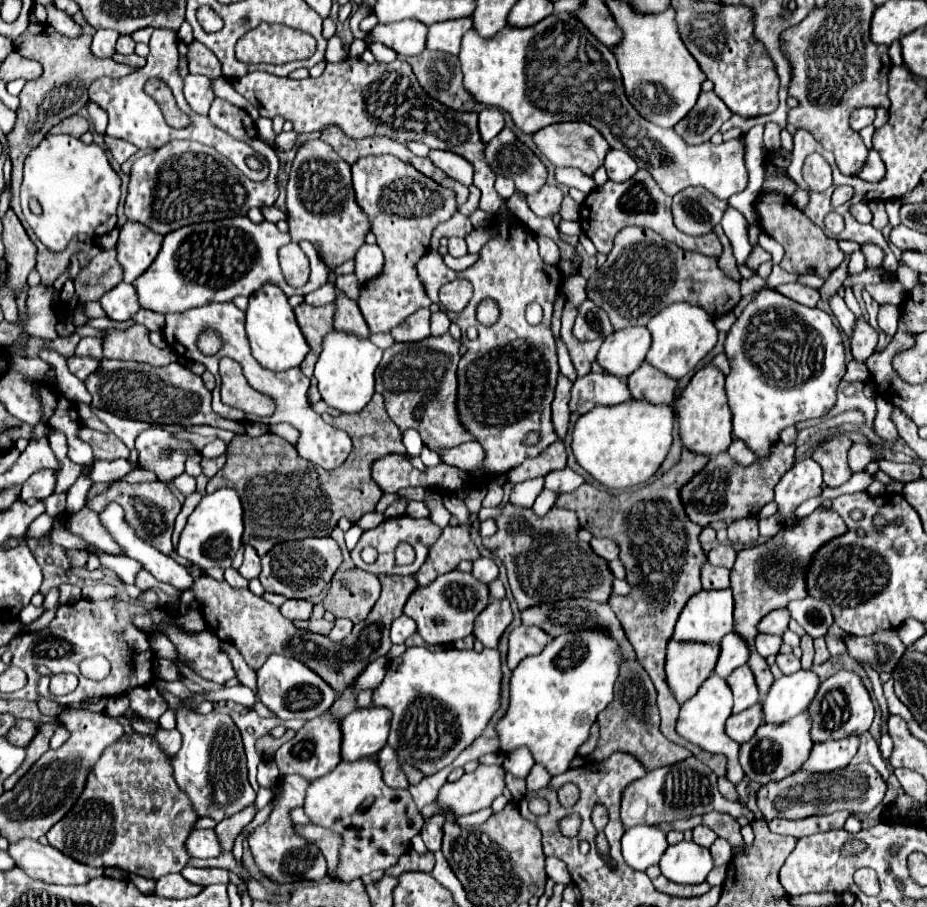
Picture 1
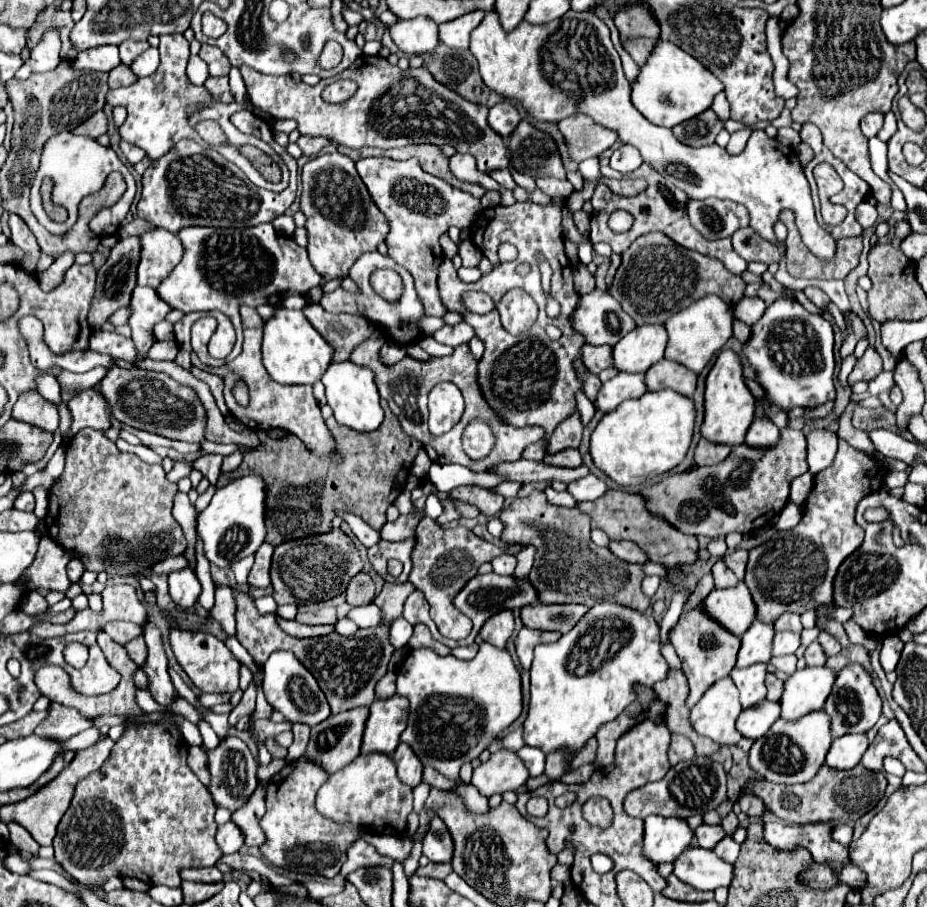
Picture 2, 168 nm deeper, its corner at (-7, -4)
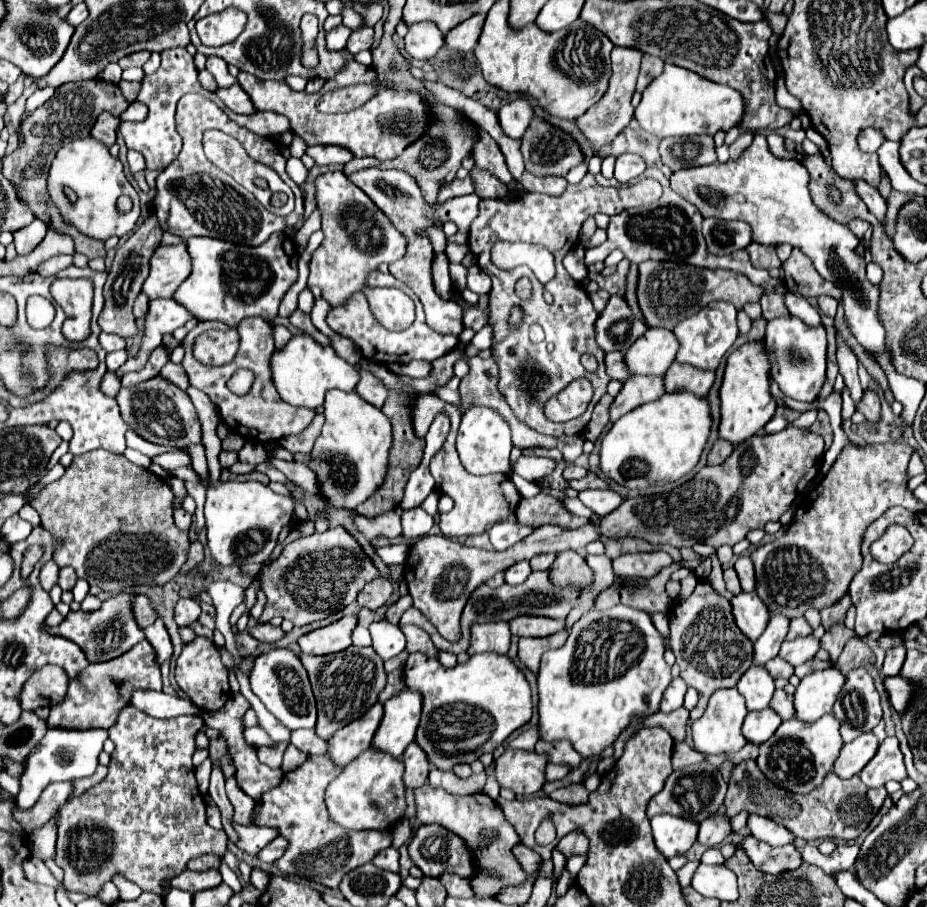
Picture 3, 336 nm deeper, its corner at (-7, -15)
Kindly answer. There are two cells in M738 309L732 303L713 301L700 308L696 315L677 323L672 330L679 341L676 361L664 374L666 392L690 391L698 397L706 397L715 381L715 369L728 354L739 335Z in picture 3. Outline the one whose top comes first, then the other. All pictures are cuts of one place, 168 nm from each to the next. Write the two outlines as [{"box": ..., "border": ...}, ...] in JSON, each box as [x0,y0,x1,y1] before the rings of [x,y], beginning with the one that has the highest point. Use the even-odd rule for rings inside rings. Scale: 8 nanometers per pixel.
[{"box":[672,301,739,371],"border":[[[713,301],[700,308],[696,315],[677,323],[672,330],[679,341],[676,361],[693,365],[699,369],[715,371],[739,335],[737,312],[738,309],[732,303]]]},{"box":[664,361,715,397],"border":[[[675,361],[664,374],[664,385],[669,393],[687,390],[698,397],[706,397],[715,378],[715,371]]]}]

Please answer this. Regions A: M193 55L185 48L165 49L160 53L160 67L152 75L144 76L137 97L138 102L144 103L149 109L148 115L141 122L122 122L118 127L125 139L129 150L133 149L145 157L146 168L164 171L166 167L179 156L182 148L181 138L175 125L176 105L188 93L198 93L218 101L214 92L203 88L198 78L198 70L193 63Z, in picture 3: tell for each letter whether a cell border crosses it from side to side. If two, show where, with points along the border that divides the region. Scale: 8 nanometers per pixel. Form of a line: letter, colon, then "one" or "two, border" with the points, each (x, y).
A: one

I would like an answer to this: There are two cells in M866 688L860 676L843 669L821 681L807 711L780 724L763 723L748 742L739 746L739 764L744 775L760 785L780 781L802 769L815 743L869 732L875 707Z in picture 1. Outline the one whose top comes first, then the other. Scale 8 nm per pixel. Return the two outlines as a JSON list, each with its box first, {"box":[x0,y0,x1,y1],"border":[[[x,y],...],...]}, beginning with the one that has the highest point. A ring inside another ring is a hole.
[{"box":[807,669,875,743],"border":[[[843,669],[821,681],[816,696],[807,708],[812,719],[811,738],[814,743],[860,736],[869,732],[875,716],[875,707],[866,688],[860,676]]]},{"box":[739,711,815,785],"border":[[[807,711],[800,712],[791,720],[780,724],[763,723],[748,742],[739,746],[739,764],[744,770],[744,775],[763,785],[772,781],[780,781],[799,772],[808,760],[815,744],[811,738],[811,729],[812,719]]]}]

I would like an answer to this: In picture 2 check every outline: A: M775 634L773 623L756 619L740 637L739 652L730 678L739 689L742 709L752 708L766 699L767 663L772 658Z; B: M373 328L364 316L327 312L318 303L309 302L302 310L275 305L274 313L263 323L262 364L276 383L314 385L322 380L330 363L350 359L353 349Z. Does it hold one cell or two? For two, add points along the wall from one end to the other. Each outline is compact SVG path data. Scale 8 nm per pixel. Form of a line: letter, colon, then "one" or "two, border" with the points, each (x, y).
A: two, border (766, 663), (759, 662), (746, 667), (734, 668)
B: two, border (302, 310), (310, 325), (332, 348), (332, 362)

